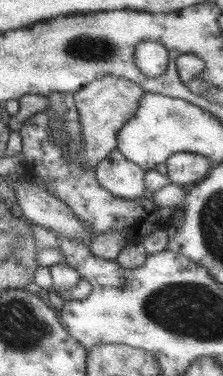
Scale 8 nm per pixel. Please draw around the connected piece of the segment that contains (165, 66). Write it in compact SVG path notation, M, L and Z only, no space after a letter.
M145 40L135 50L137 66L149 77L164 75L169 70L171 60L171 50L161 41Z

